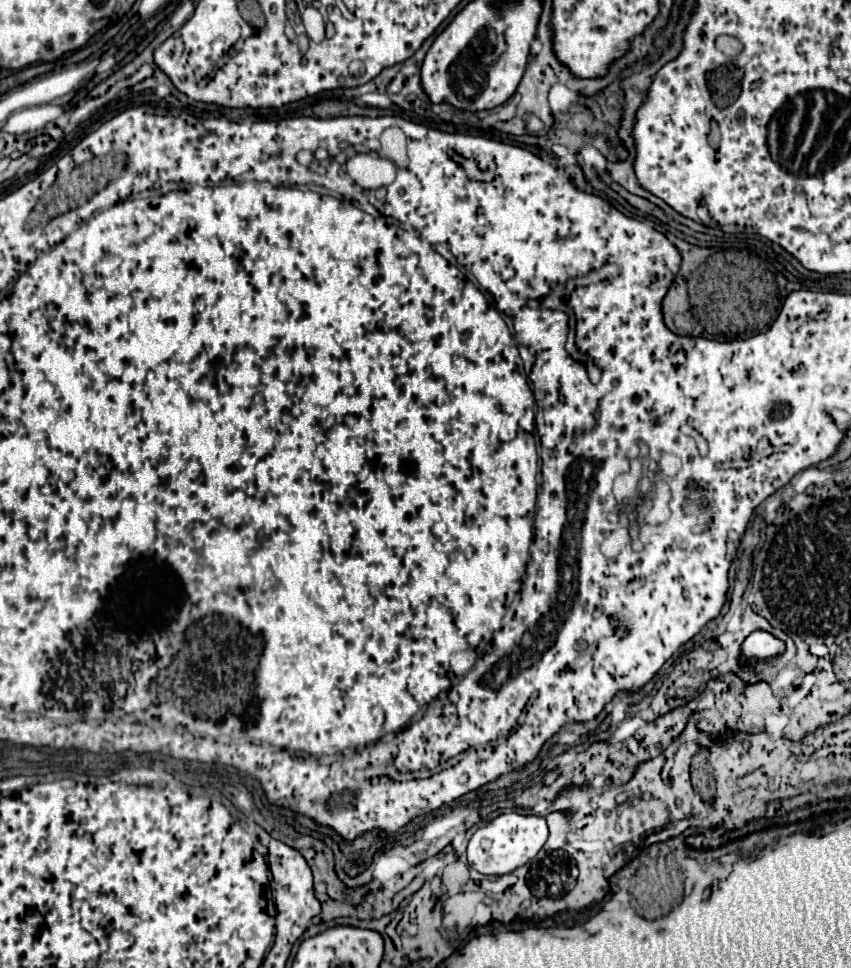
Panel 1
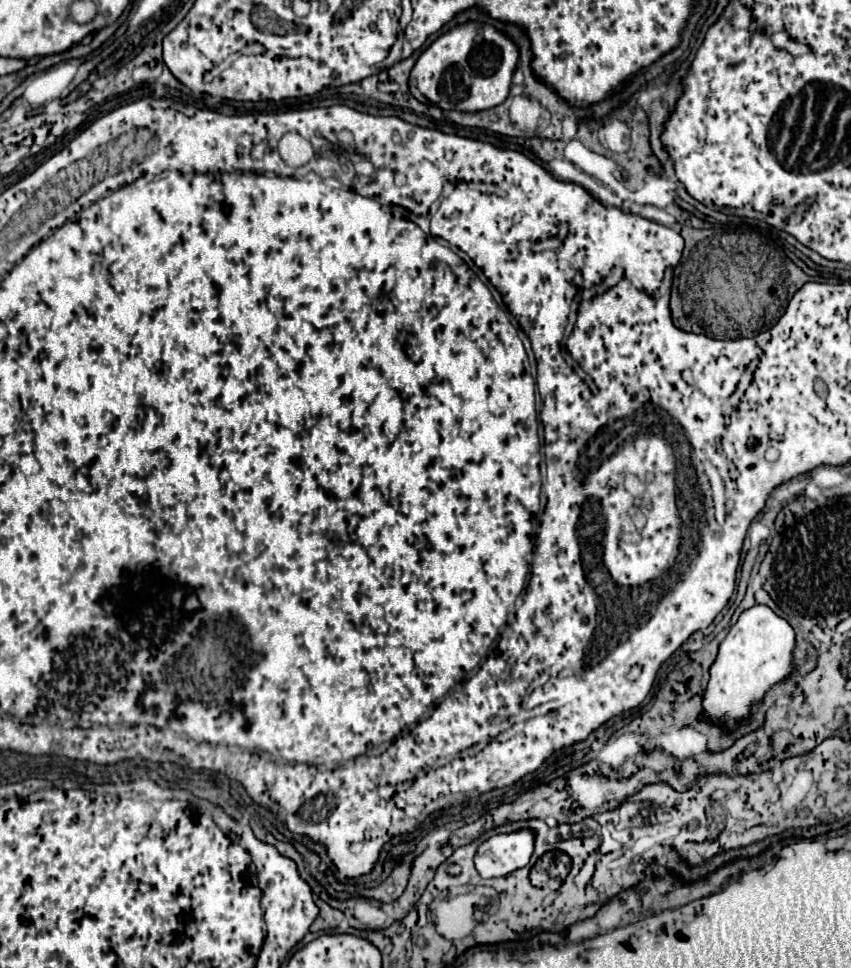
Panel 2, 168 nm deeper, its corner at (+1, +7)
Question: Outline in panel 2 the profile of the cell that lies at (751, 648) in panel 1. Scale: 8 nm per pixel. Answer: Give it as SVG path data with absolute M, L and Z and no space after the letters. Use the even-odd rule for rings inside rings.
M753 606L745 610L737 624L729 630L719 646L719 656L711 666L709 686L705 690L703 708L709 718L717 718L727 728L735 728L739 720L749 714L749 706L761 700L765 692L791 674L791 652L795 646L795 632L787 620L779 618L767 606Z

